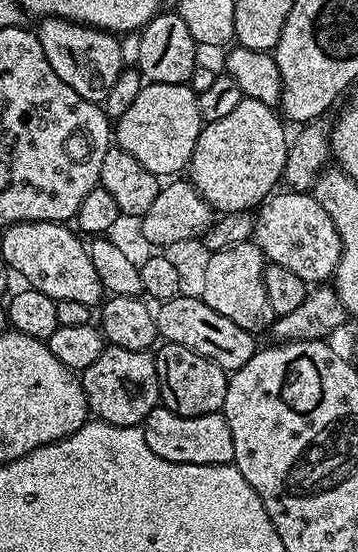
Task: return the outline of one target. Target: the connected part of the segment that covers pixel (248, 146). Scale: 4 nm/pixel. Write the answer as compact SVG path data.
M243 97L240 105L232 109L232 113L220 117L220 121L212 121L203 126L196 141L196 149L190 158L189 182L193 183L195 189L204 197L204 201L208 201L208 205L222 215L257 208L270 198L272 192L279 186L277 183L283 182L286 174L286 154L290 151L290 143L288 135L286 139L285 126L287 127L287 124L283 116L275 108L264 105L264 101L252 101Z

